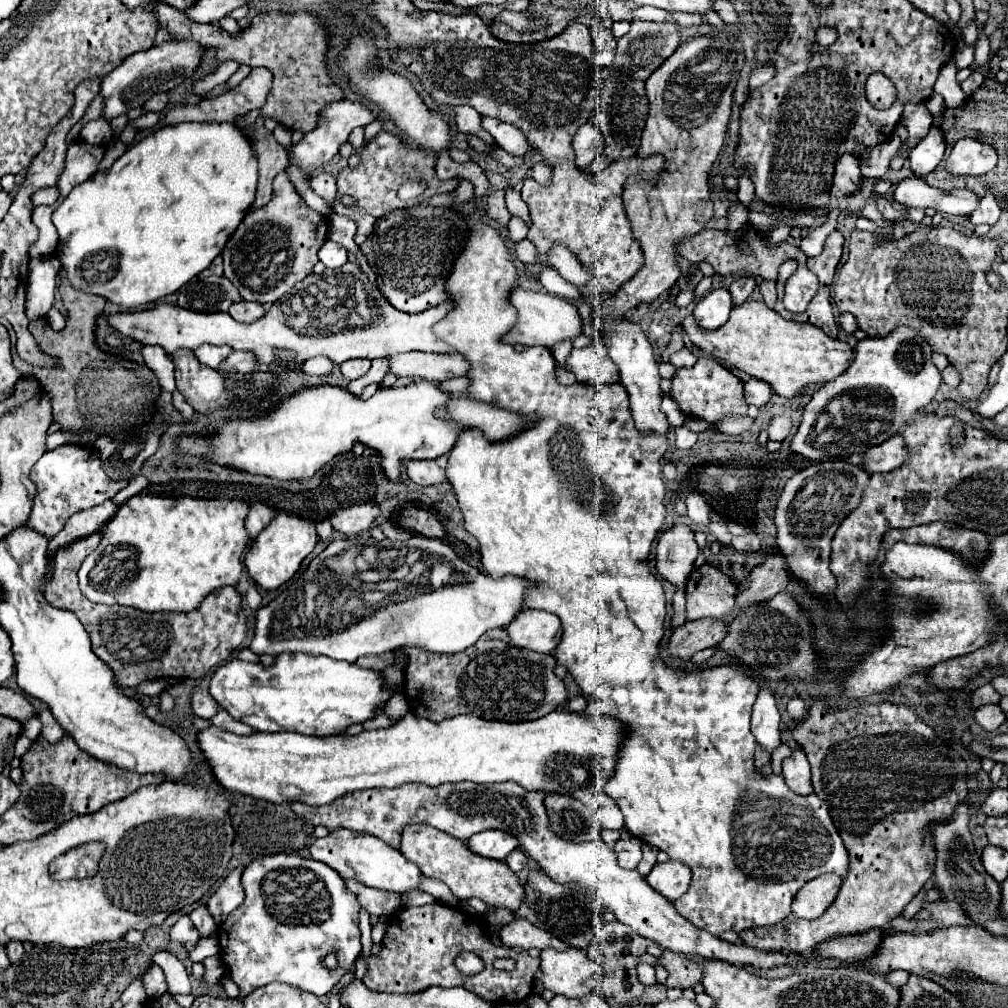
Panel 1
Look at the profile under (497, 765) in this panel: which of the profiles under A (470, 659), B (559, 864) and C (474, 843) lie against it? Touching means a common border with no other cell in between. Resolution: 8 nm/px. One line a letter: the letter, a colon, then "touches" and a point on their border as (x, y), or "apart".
A: touches (482, 717)
B: touches (422, 784)
C: apart

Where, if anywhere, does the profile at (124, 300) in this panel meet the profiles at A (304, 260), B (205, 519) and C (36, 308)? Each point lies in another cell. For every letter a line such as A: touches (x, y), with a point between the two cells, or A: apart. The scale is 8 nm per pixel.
A: touches (232, 234)
B: apart
C: touches (59, 261)

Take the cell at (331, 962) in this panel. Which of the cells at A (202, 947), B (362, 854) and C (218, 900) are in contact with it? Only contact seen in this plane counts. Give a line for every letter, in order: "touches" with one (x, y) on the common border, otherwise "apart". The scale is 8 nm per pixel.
A: touches (218, 943)
B: touches (328, 866)
C: touches (240, 904)

